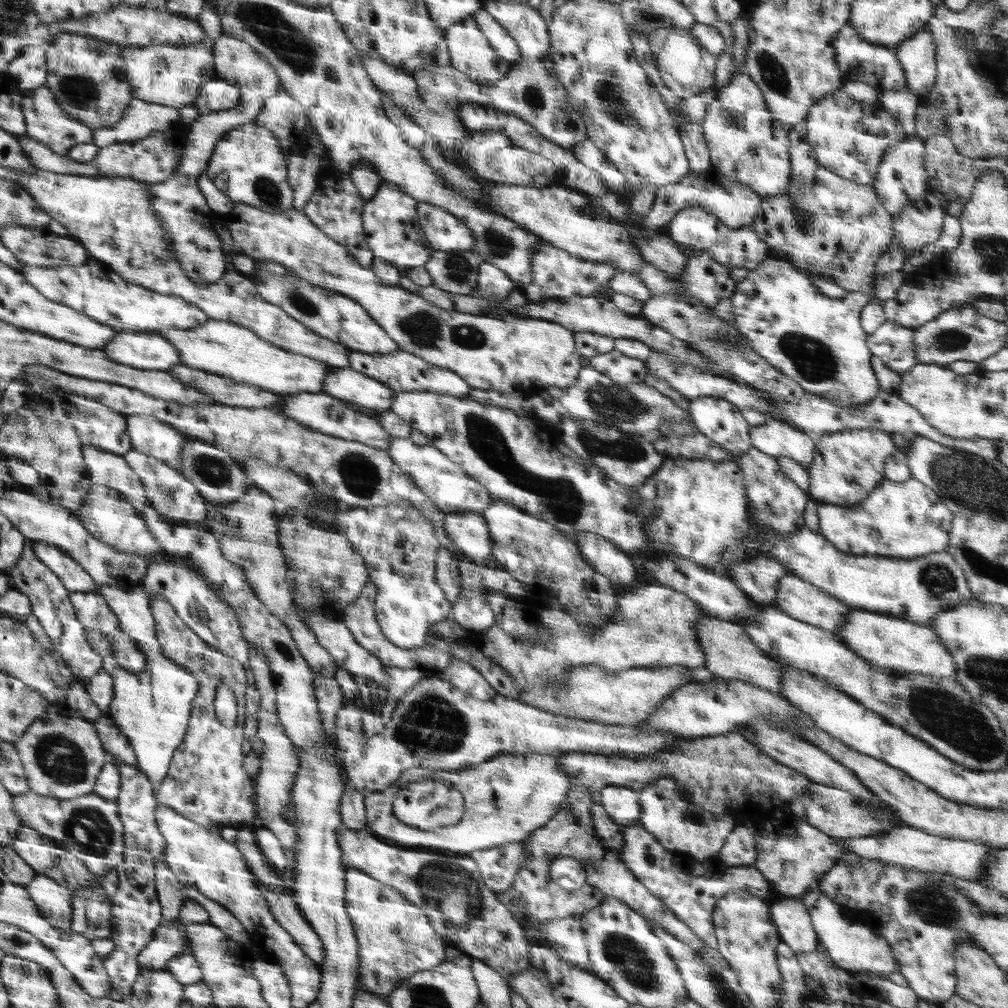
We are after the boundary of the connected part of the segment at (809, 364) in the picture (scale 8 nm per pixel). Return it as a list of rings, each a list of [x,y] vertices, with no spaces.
[[[894,240],[876,261],[873,280],[866,293],[850,292],[844,298],[827,298],[814,287],[810,274],[786,260],[768,256],[758,267],[749,269],[746,278],[737,284],[731,298],[737,330],[750,341],[754,352],[794,379],[804,391],[836,401],[839,405],[865,405],[877,397],[881,388],[871,365],[873,354],[867,345],[867,334],[860,324],[861,312],[876,294],[875,278],[884,273],[902,271],[909,257],[903,246]]]

